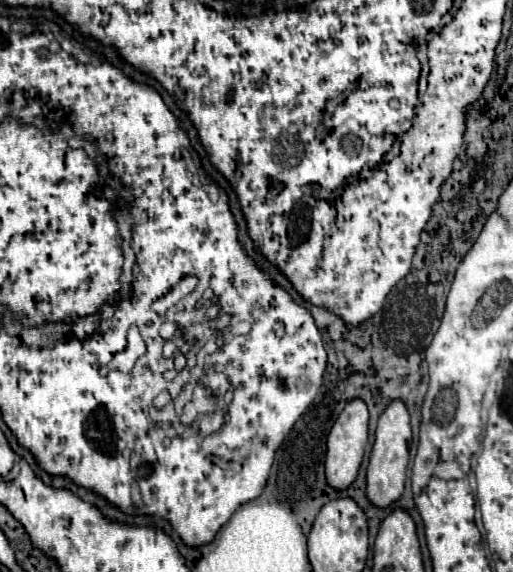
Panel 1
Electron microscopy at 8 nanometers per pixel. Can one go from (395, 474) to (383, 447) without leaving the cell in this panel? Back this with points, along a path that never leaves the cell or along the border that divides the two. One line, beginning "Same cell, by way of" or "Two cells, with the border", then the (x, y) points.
Same cell, by way of (385, 461)

